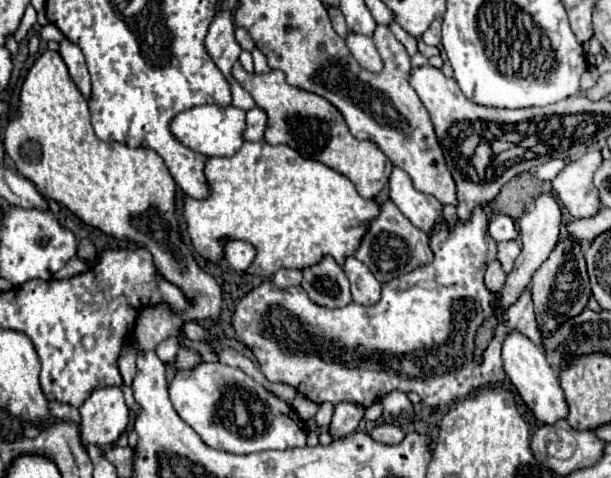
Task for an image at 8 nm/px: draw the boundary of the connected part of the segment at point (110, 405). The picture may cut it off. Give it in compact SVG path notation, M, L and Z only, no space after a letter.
M104 387L92 391L92 395L80 407L80 415L80 435L84 445L112 445L124 433L130 419L122 387Z

